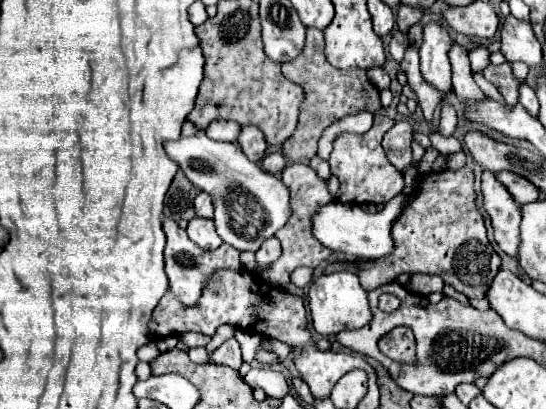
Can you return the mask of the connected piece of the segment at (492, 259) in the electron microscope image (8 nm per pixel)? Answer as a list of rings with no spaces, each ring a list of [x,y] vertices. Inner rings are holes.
[[[464,166],[460,170],[440,170],[418,174],[416,188],[410,194],[402,214],[394,220],[394,250],[386,258],[374,262],[354,260],[364,290],[396,282],[400,274],[438,274],[466,298],[484,298],[490,282],[500,270],[500,256],[486,238],[484,218],[476,208],[474,172]]]

